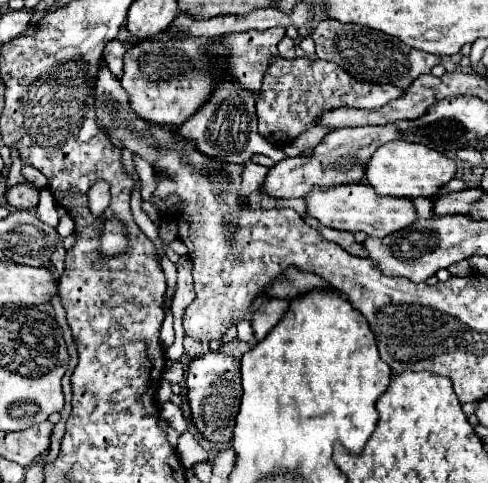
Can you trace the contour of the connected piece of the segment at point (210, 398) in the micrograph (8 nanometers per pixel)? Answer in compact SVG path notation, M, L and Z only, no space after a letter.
M235 339L221 345L215 351L209 351L207 355L193 359L187 367L185 383L187 383L187 397L189 397L193 421L209 441L225 445L225 443L231 443L233 439L235 415L239 411L239 401L241 401L239 361L241 361L241 355L249 349L251 347L247 343Z

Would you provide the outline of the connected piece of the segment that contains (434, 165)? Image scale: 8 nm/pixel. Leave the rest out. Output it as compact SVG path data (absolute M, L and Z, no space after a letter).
M393 141L381 147L365 165L365 179L375 189L377 195L389 195L389 197L431 197L437 193L439 187L449 183L455 177L455 163L447 159L445 155L437 153L431 147L425 147L421 143L405 143L405 141Z

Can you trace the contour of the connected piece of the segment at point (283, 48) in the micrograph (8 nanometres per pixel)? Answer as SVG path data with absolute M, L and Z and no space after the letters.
M283 37L277 47L279 47L279 55L281 55L283 59L295 59L295 49L297 49L297 45L295 45L293 39Z

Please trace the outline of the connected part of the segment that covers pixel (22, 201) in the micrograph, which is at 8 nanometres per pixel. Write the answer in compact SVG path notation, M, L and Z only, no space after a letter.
M17 183L15 187L9 187L7 191L7 203L19 211L31 211L39 203L39 189L35 189L31 183Z

